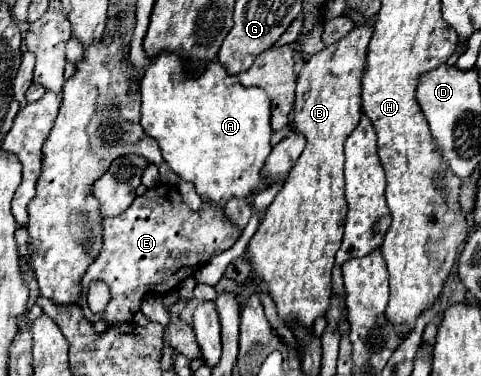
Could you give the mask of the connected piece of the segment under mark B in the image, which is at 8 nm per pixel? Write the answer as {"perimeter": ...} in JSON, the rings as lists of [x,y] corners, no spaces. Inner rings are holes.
{"perimeter":[[[372,24],[354,26],[342,40],[312,54],[302,66],[292,128],[306,138],[306,148],[248,244],[250,266],[268,284],[278,316],[284,322],[296,318],[304,328],[324,316],[330,304],[332,266],[346,220],[342,146],[362,118],[362,74],[372,30]]]}

